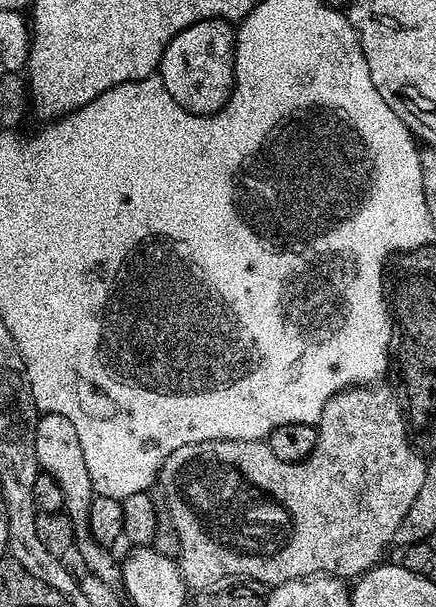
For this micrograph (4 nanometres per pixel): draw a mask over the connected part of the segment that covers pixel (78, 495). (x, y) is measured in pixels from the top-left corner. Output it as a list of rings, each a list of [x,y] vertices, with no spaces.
[[[42,413],[38,418],[36,435],[36,459],[41,472],[50,473],[60,483],[64,491],[64,512],[69,515],[74,524],[76,553],[82,556],[89,572],[95,577],[104,579],[104,583],[114,585],[120,577],[120,565],[110,554],[111,550],[105,545],[98,544],[90,535],[90,504],[94,502],[95,491],[92,479],[88,477],[88,466],[84,464],[84,451],[80,451],[80,443],[76,440],[76,427],[64,415]]]

